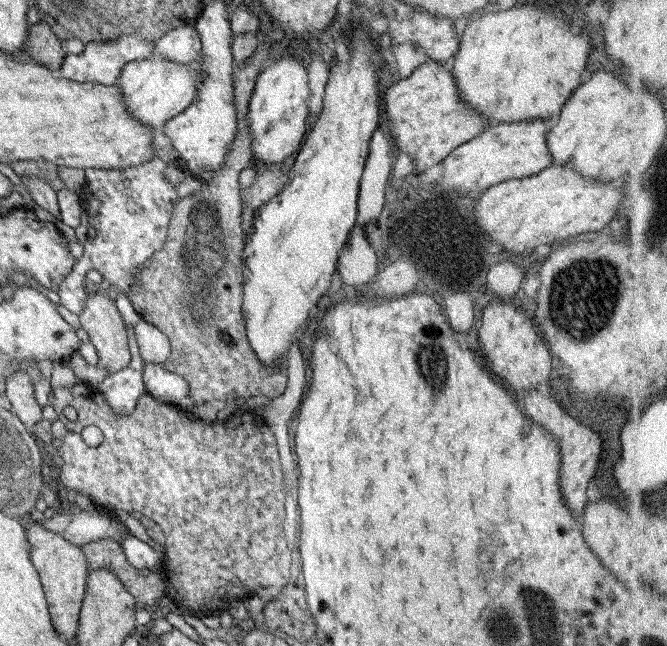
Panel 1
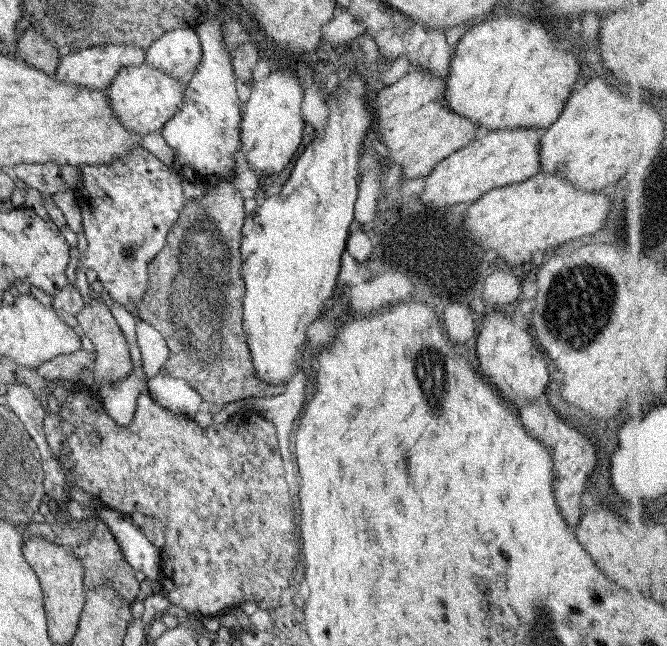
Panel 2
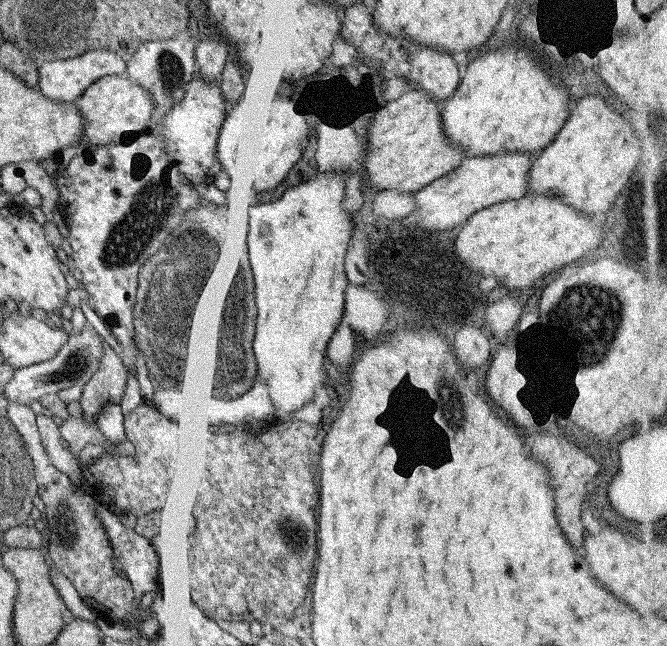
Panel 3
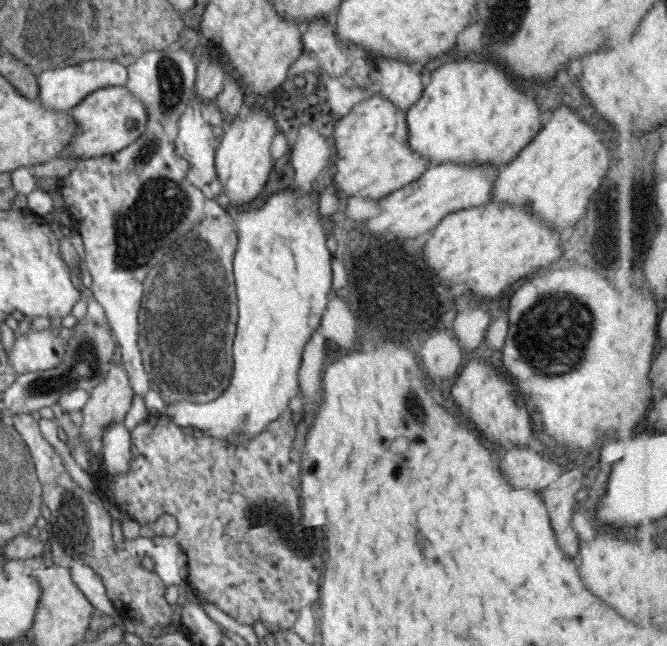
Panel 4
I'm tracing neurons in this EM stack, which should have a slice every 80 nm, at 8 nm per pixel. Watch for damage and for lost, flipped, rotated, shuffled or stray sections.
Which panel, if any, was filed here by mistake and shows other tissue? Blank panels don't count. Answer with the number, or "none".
none

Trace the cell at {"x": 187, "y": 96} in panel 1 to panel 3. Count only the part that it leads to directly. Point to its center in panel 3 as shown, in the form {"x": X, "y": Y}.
{"x": 115, "y": 110}

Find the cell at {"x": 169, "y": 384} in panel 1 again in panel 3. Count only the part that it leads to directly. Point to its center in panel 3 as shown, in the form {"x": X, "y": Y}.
{"x": 296, "y": 247}

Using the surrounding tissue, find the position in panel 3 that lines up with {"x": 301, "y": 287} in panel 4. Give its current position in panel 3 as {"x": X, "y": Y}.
{"x": 321, "y": 285}

